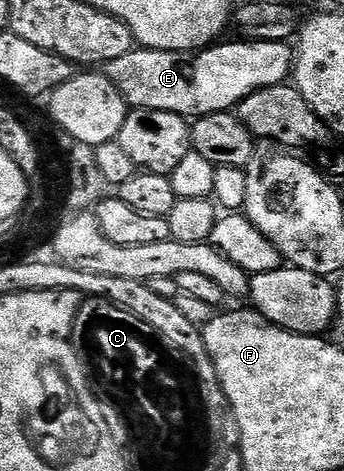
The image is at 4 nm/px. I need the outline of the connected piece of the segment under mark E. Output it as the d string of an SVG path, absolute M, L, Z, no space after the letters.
M221 41L219 44L206 46L203 50L133 48L130 52L126 52L126 56L118 56L118 60L103 63L102 73L104 77L111 80L114 88L118 88L118 92L132 110L174 112L189 120L211 114L232 112L239 107L242 100L246 100L246 96L250 96L262 88L285 85L294 70L294 50L288 42L235 41Z

